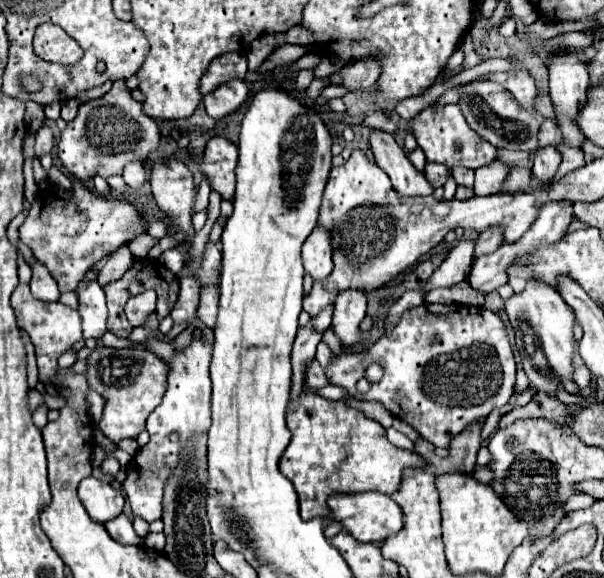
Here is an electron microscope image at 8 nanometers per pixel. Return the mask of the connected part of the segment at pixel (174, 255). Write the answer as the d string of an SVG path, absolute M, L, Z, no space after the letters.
M172 248L172 250L162 252L160 262L162 262L166 268L170 268L174 274L178 274L178 272L184 268L184 254L182 254L182 250Z

